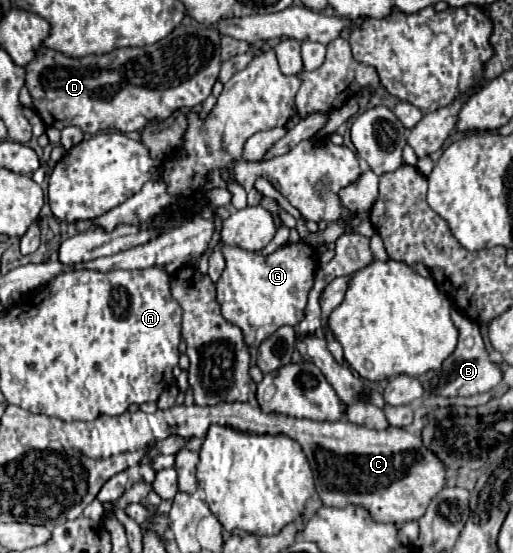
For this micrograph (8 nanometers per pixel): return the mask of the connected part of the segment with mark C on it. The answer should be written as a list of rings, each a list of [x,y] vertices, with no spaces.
[[[218,402],[214,406],[172,406],[162,410],[162,440],[168,436],[180,436],[184,440],[190,438],[204,438],[212,424],[230,426],[240,432],[250,434],[286,434],[288,438],[296,440],[314,472],[316,492],[326,506],[346,506],[346,504],[362,504],[378,522],[394,522],[404,524],[410,520],[420,520],[434,496],[442,492],[448,484],[446,464],[422,442],[422,436],[410,434],[404,428],[386,428],[386,430],[372,430],[360,424],[352,424],[348,420],[338,422],[314,422],[304,418],[292,418],[278,412],[264,412],[260,406],[252,406],[248,402]]]

